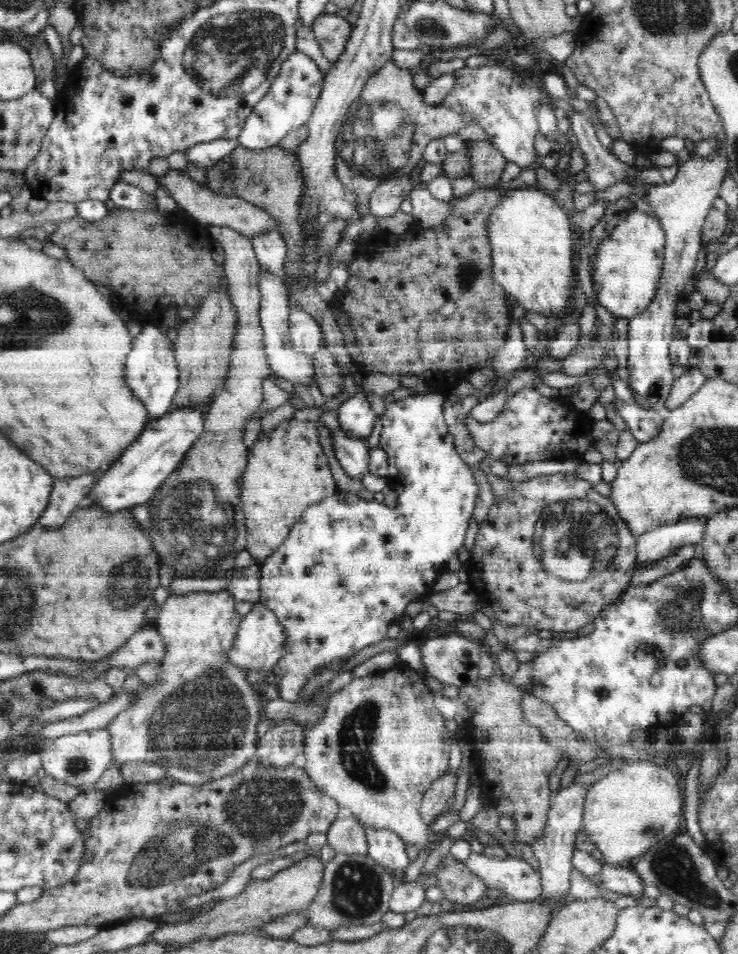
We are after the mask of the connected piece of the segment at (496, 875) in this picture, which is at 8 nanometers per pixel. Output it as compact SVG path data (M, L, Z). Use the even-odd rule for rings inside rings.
M472 853L465 863L488 888L502 890L511 901L532 901L541 895L541 874L524 859L508 856L500 860Z

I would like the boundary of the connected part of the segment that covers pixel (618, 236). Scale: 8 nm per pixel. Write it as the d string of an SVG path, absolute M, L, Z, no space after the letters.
M634 210L624 218L610 234L610 237L599 245L597 254L590 260L593 289L600 307L606 308L616 318L627 318L639 315L648 308L656 288L662 278L662 267L665 254L665 231L659 220L644 212Z

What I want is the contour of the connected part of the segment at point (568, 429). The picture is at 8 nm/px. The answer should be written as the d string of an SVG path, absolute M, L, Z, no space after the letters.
M536 387L523 388L509 396L504 410L494 420L480 423L472 415L465 416L465 427L476 446L486 451L491 459L502 460L508 465L582 457L588 446L594 446L590 434L592 424L594 421L588 411L578 410L558 397L546 397Z

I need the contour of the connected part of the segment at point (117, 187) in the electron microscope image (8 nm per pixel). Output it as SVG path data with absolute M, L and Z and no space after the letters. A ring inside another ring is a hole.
M121 180L114 184L109 192L109 199L119 211L124 209L125 212L159 212L149 196L150 194L144 193L134 184Z

